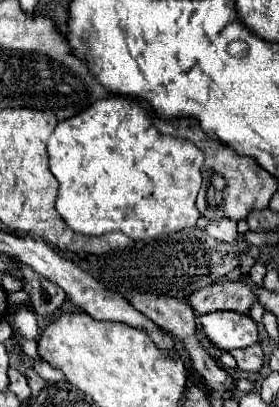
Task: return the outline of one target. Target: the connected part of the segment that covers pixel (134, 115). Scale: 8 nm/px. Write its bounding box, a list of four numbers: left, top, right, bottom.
[48,99,202,241]

